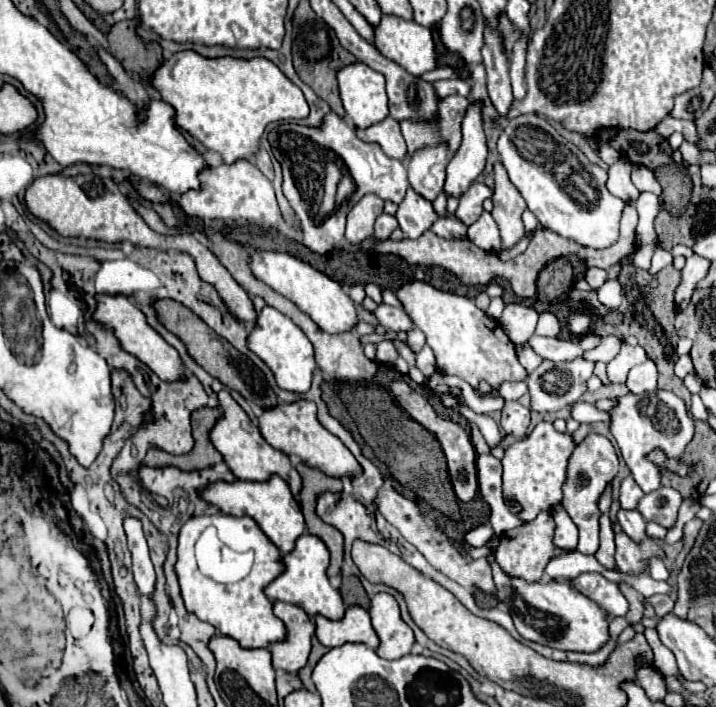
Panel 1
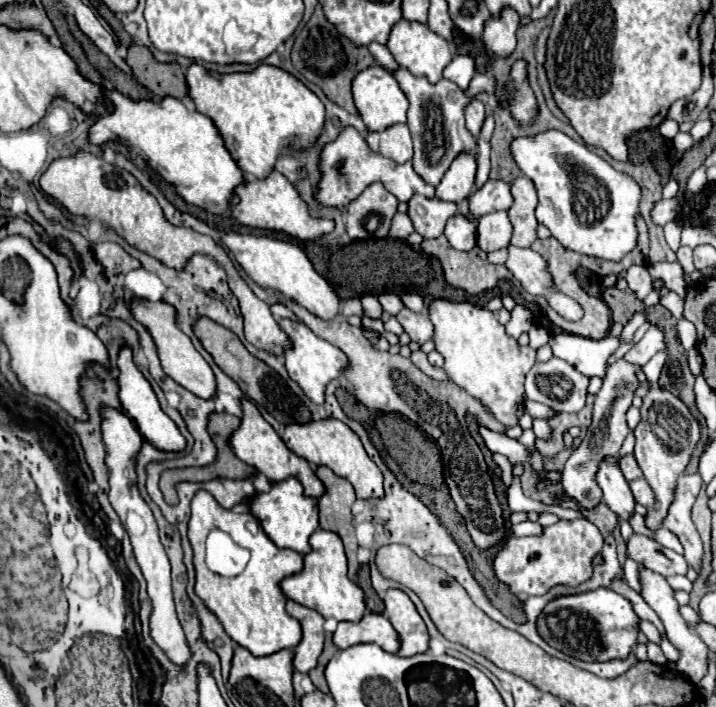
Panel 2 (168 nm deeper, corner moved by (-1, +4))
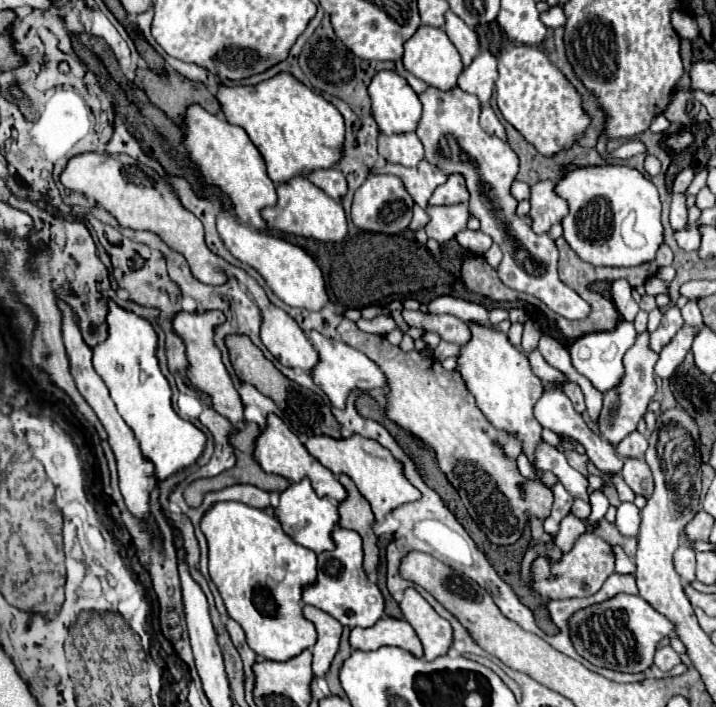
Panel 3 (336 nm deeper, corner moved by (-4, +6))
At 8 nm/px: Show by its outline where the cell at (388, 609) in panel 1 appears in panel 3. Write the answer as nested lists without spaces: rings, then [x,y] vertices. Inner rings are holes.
[[[411,587],[405,591],[399,607],[403,611],[403,619],[415,629],[423,645],[423,659],[433,661],[435,657],[445,655],[453,641],[451,625],[441,619],[433,607]]]

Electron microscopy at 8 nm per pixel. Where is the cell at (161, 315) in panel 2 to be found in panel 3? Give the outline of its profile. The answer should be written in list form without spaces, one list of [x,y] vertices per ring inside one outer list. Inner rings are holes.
[[[177,311],[173,313],[171,325],[173,331],[183,339],[185,343],[185,353],[187,353],[187,377],[191,379],[193,387],[203,391],[205,395],[211,397],[213,409],[221,413],[223,417],[231,419],[233,425],[243,421],[243,405],[239,401],[239,395],[231,383],[229,373],[225,371],[225,365],[221,363],[221,353],[213,345],[213,327],[223,323],[225,315],[221,311],[205,311],[205,313],[187,313],[187,311]]]

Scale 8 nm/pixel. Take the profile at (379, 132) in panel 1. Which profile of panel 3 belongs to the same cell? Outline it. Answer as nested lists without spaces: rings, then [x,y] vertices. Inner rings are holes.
[[[415,133],[399,135],[379,135],[379,155],[391,163],[401,163],[405,167],[417,167],[423,159],[423,145]]]

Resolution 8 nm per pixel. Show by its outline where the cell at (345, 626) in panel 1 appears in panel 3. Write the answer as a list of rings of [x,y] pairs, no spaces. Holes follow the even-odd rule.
[[[383,617],[375,627],[353,627],[349,635],[349,643],[353,649],[361,651],[371,651],[379,649],[383,645],[395,645],[405,651],[409,651],[415,657],[423,655],[423,647],[413,631],[413,627],[405,619],[393,619],[393,617]]]

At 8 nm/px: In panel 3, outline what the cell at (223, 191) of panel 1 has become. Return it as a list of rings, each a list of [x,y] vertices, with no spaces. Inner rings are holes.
[[[295,177],[287,183],[277,185],[275,207],[265,207],[261,215],[265,223],[275,231],[311,237],[317,241],[341,241],[347,235],[347,219],[341,203],[337,203],[325,191],[307,181],[307,177]]]

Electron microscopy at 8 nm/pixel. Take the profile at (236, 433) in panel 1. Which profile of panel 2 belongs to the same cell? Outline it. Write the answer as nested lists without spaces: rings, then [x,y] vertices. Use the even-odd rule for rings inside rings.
[[[242,399],[242,423],[240,427],[234,431],[234,435],[230,437],[230,447],[234,449],[234,453],[248,463],[250,467],[254,467],[258,473],[264,473],[270,481],[284,481],[288,477],[296,477],[302,485],[304,485],[304,493],[308,493],[310,497],[322,497],[324,495],[324,483],[316,477],[314,469],[308,467],[308,461],[304,461],[302,457],[298,457],[296,453],[292,453],[286,443],[282,441],[282,437],[274,431],[274,427],[262,417],[262,413],[258,411],[258,407],[250,401],[250,399]]]

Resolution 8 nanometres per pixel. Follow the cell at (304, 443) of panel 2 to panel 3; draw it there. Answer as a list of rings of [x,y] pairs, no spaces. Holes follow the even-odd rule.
[[[355,433],[343,439],[331,439],[327,435],[313,435],[303,445],[323,467],[333,471],[335,475],[345,473],[355,481],[359,493],[369,501],[375,519],[383,519],[389,511],[393,511],[401,503],[409,503],[421,497],[421,493],[403,477],[401,463],[397,463],[385,447],[381,447],[377,441],[369,437],[355,435]]]

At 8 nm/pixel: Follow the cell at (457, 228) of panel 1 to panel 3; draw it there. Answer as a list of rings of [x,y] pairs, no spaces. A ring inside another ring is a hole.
[[[471,229],[459,231],[459,235],[455,235],[455,239],[465,251],[469,251],[473,255],[483,255],[493,245],[493,239],[489,235],[485,235],[483,231],[471,231]]]

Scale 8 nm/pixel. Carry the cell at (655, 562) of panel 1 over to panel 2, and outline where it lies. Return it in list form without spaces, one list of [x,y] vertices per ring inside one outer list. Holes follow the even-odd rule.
[[[680,575],[668,577],[668,583],[670,583],[670,587],[672,587],[674,591],[686,591],[686,593],[692,591],[692,583],[690,583],[688,577],[680,577]]]

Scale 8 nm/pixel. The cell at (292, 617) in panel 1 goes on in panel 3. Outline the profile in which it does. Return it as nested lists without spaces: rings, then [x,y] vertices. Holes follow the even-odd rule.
[[[311,605],[303,607],[303,617],[309,619],[317,629],[317,643],[313,645],[313,673],[315,677],[323,677],[339,649],[339,637],[343,627],[337,619]]]

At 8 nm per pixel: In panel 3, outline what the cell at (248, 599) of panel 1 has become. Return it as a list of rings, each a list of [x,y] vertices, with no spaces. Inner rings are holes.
[[[233,501],[213,503],[213,507],[201,517],[201,531],[207,537],[209,547],[209,577],[217,585],[229,617],[233,617],[243,627],[249,647],[259,657],[271,661],[287,661],[299,655],[303,649],[313,647],[317,641],[317,633],[313,623],[307,621],[301,613],[301,591],[317,577],[315,553],[287,537],[275,517],[263,513],[261,509]]]

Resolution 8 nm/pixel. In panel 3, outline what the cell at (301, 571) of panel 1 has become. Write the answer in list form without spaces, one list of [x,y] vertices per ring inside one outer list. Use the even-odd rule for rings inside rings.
[[[335,527],[331,533],[331,539],[335,543],[333,551],[323,551],[317,555],[319,569],[315,583],[307,585],[303,589],[303,603],[313,605],[329,615],[333,615],[341,625],[347,627],[371,627],[375,621],[383,617],[383,595],[375,583],[371,583],[361,567],[363,563],[363,549],[361,549],[361,537],[343,527]]]

